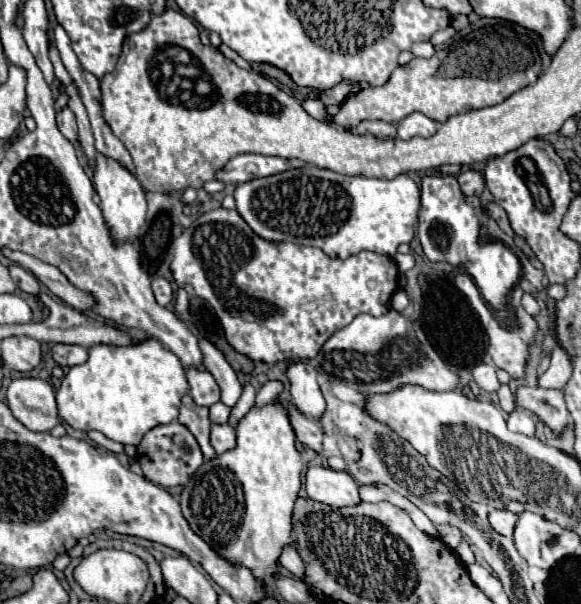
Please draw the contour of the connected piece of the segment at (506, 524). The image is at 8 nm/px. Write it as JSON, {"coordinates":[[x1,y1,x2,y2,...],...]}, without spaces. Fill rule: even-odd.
{"coordinates":[[496,509,496,511,490,511,488,521,494,531,498,531,502,535,512,535,514,525,516,525,516,515,506,509]]}

